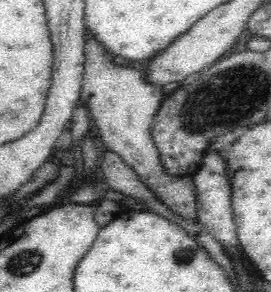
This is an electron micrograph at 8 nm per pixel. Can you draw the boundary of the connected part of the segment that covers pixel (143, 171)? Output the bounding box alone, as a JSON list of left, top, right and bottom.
[81,35,199,224]

